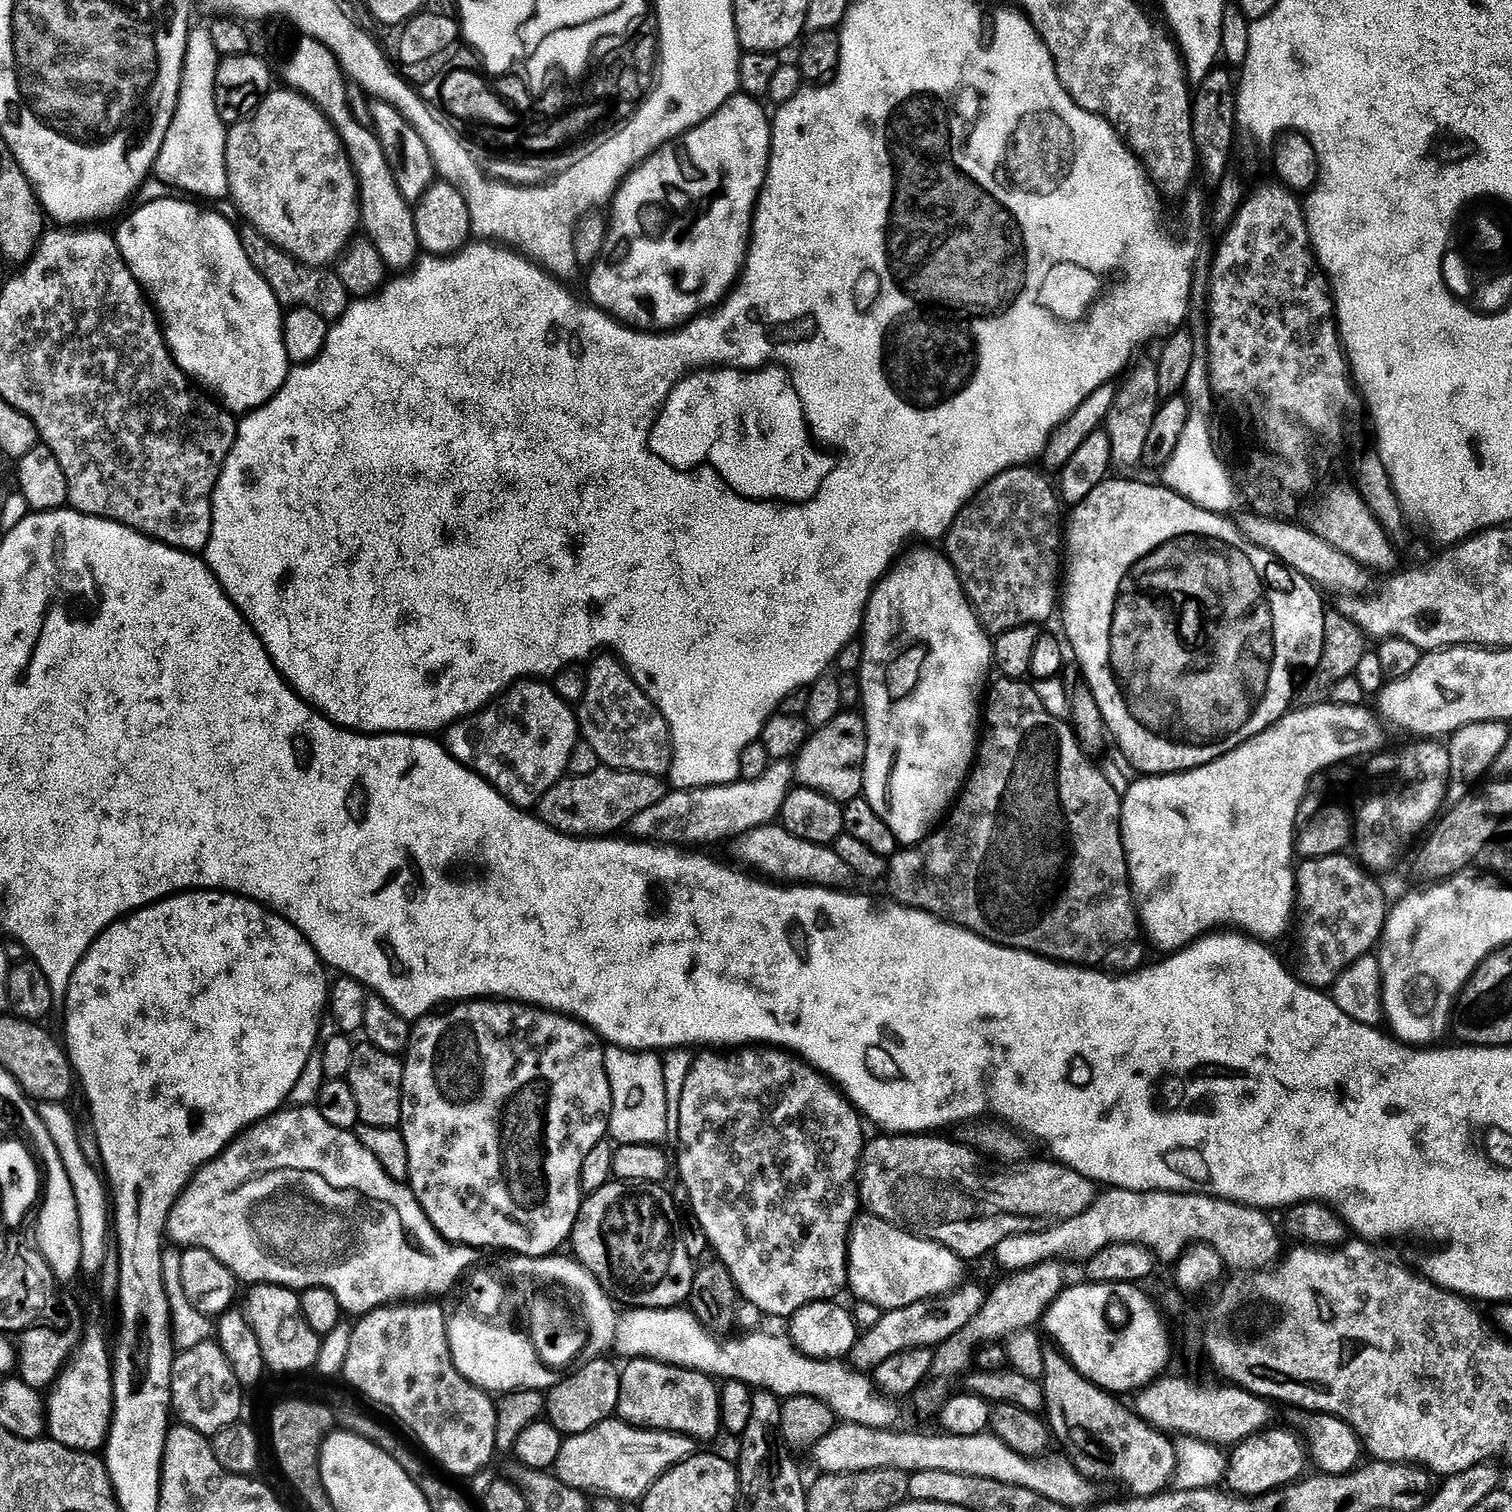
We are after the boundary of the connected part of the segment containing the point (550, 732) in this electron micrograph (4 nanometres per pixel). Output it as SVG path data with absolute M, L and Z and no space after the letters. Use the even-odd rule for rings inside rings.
M536 685L520 688L499 697L483 712L465 716L449 726L442 743L459 764L480 773L517 808L531 809L564 779L574 746L581 739L580 722L573 705L561 703L557 697Z

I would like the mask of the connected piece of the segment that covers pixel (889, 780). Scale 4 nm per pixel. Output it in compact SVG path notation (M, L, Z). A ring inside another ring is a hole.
M947 555L936 558L936 572L930 574L932 564L928 560L934 560L934 556L920 556L916 562L920 566L912 574L912 596L910 602L902 602L902 596L896 598L896 612L892 602L884 602L886 596L882 596L882 630L867 630L866 632L878 632L882 634L882 642L870 642L862 644L862 654L864 661L860 664L860 688L864 691L864 708L862 715L868 722L868 753L864 759L864 795L863 799L878 810L882 822L890 826L890 830L896 836L901 845L911 846L927 840L930 833L945 819L946 813L955 805L963 787L968 783L968 777L978 759L978 737L982 732L982 701L986 696L986 683L984 679L988 676L988 671L994 668L994 644L984 627L980 625L980 619L972 609L972 603L964 593L962 582L954 570L954 566L948 561Z

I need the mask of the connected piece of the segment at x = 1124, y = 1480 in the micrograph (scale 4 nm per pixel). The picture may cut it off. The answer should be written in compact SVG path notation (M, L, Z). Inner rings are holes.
M1048 1350L1044 1353L1044 1412L1046 1423L1051 1435L1060 1439L1060 1444L1069 1452L1070 1462L1083 1476L1093 1482L1109 1480L1112 1484L1121 1484L1133 1497L1157 1496L1165 1491L1175 1481L1178 1475L1176 1469L1176 1448L1169 1437L1156 1427L1143 1420L1131 1407L1123 1404L1123 1399L1117 1398L1111 1392L1105 1392L1094 1382L1090 1382L1075 1366L1064 1357L1059 1350Z

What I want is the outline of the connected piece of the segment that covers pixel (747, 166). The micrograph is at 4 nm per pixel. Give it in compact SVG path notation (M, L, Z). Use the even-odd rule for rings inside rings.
M737 94L710 118L706 118L698 127L691 128L678 139L655 149L639 164L634 171L620 183L620 188L610 201L610 219L607 221L605 246L596 263L590 268L588 276L588 296L595 307L602 309L617 320L641 330L675 330L697 316L715 309L736 286L740 273L748 258L748 246L752 238L752 218L756 215L756 204L760 192L764 189L764 180L768 176L768 163L772 153L772 126L770 116L764 113L759 99Z

